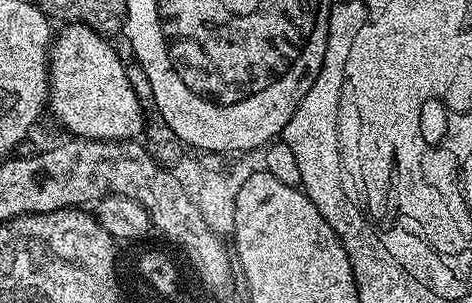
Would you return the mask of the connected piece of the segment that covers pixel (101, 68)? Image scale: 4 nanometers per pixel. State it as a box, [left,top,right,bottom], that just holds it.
[49,23,145,141]

